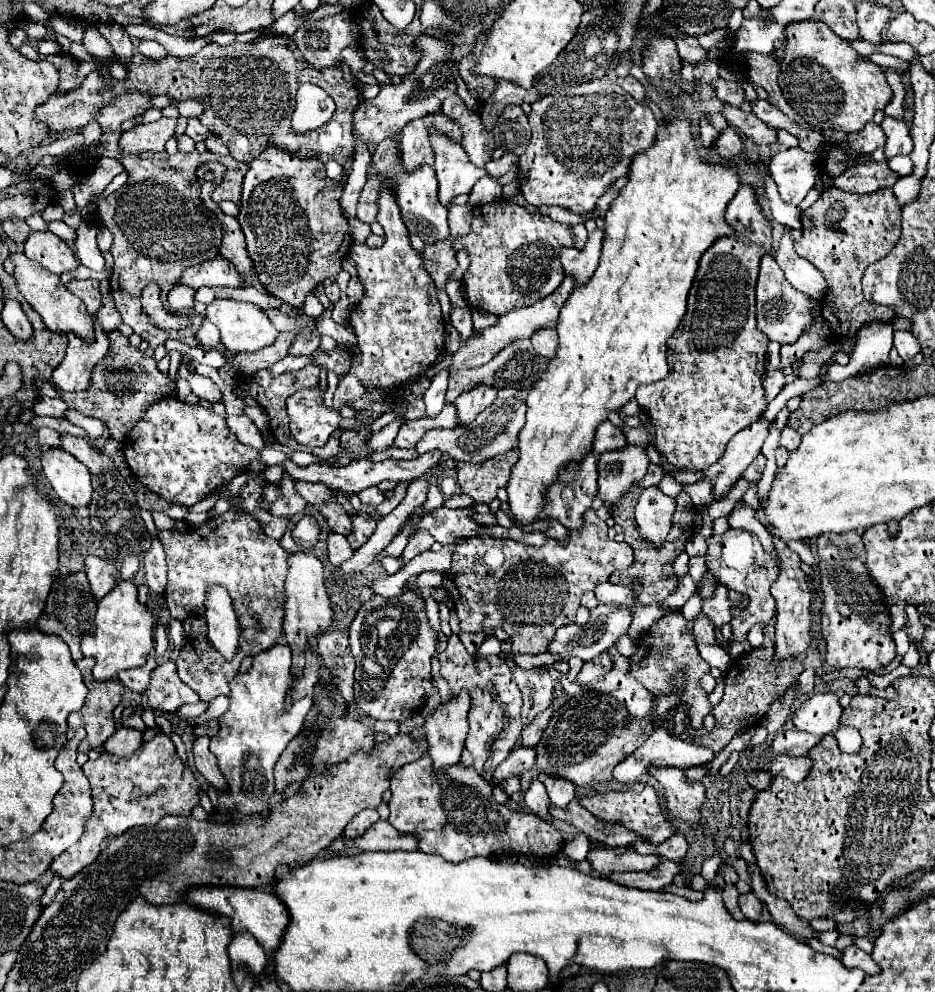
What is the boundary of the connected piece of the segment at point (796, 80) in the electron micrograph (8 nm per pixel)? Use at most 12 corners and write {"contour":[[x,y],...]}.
{"contour":[[789,25],[779,87],[817,131],[857,133],[883,69],[827,25]]}

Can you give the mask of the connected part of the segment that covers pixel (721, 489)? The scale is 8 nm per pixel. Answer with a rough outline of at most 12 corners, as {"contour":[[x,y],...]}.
{"contour":[[767,419],[739,431],[723,457],[703,471],[675,470],[691,484],[702,477],[721,499],[761,453]]}

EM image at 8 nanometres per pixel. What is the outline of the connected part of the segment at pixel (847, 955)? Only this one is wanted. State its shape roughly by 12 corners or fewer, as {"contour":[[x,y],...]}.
{"contour":[[851,945],[841,957],[845,967],[859,967],[867,975],[877,975],[881,967]]}

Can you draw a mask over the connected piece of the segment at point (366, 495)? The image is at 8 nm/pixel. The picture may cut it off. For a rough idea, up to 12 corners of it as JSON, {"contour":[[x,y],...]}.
{"contour":[[369,487],[357,493],[361,503],[377,505],[385,501],[385,493],[377,487]]}

